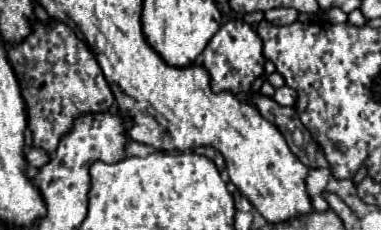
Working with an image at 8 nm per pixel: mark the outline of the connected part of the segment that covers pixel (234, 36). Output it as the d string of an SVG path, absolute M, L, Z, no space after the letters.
M229 20L227 24L223 24L203 50L203 66L209 70L213 92L221 90L229 90L233 94L237 94L239 90L247 92L251 88L251 82L258 77L258 73L264 73L266 60L262 58L259 60L259 57L263 57L262 41L245 20Z

